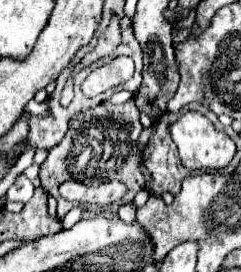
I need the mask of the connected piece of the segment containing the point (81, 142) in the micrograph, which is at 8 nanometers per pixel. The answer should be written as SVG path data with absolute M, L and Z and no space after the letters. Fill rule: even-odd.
M129 99L121 105L111 105L109 101L99 103L91 109L85 109L71 117L69 131L61 139L59 145L55 145L49 153L45 163L41 165L41 185L47 193L57 197L57 189L63 181L77 179L85 185L97 185L107 179L119 179L123 185L127 185L129 191L139 191L145 187L143 175L139 171L139 159L137 157L137 139L141 133L139 123L139 111ZM105 145L105 147L103 147ZM115 145L115 147L109 147Z

